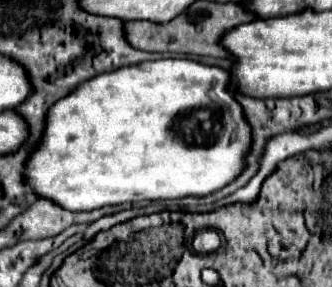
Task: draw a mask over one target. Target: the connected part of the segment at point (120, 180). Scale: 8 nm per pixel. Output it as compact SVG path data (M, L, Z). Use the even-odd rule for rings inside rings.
M173 58L143 62L143 64L119 68L115 72L99 74L79 84L75 92L69 92L63 100L57 100L57 104L49 108L45 120L47 122L45 122L43 138L25 160L23 180L27 188L31 188L31 192L55 202L57 206L69 212L89 212L103 206L115 206L115 204L139 202L139 200L173 200L173 198L183 198L183 196L211 194L239 176L239 172L243 170L243 152L247 152L247 144L251 142L251 134L249 134L251 128L247 128L247 120L243 120L243 110L239 108L233 92L227 88L227 72L217 66L205 66L191 60L173 60Z

